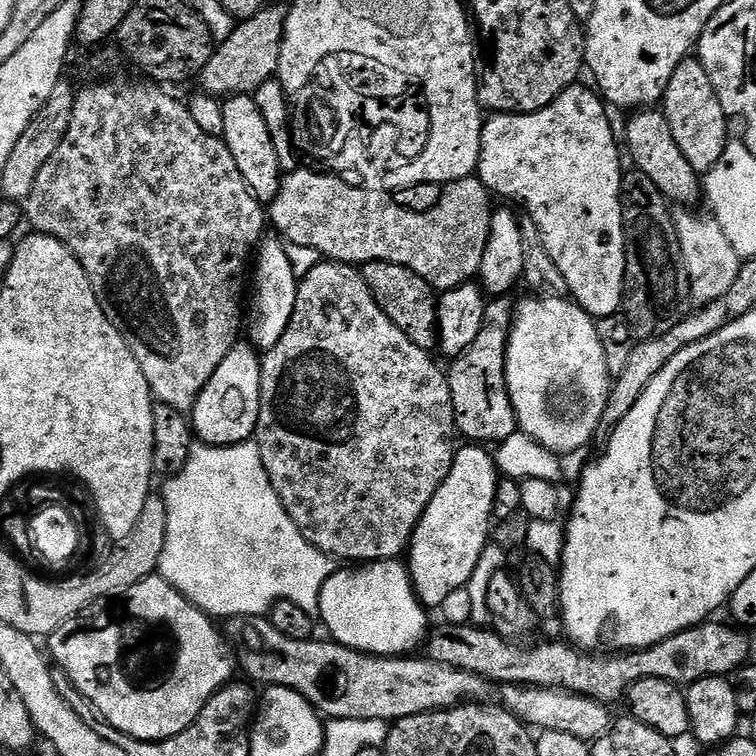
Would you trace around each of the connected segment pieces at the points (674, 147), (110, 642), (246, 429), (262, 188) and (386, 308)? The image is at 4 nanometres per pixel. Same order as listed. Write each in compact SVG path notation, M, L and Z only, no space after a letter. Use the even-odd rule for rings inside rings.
M636 110L628 120L628 129L622 132L622 140L626 152L632 155L635 171L646 174L654 186L663 194L665 200L676 206L692 206L702 196L702 176L686 162L682 150L678 150L678 142L674 142L674 134L670 134L670 122L666 122L663 111ZM628 143L628 148L627 144ZM676 203L676 204L675 204Z
M153 574L142 582L138 582L138 586L130 586L130 590L126 590L121 596L109 596L106 600L96 600L88 608L82 609L77 616L70 618L62 626L58 626L58 630L54 630L51 636L47 637L46 648L48 644L47 651L50 656L50 651L52 651L51 659L54 664L54 659L56 659L55 667L68 675L71 684L94 705L101 720L105 720L107 724L114 726L114 730L135 740L165 740L171 736L182 734L182 730L189 728L198 718L198 714L202 714L206 702L210 702L213 694L233 679L234 657L221 629L217 625L215 628L212 624L215 624L213 617L189 602L173 584L166 582L163 576Z
M238 342L222 358L210 382L202 386L190 413L192 430L199 443L228 448L231 444L247 444L255 437L260 409L260 361L257 349L248 342Z
M251 95L229 96L223 101L223 105L223 142L230 154L234 154L234 162L238 162L238 170L242 170L242 178L249 190L256 195L261 204L271 205L280 189L282 173L278 162L278 150L274 150L274 141L270 139L270 130L266 127L266 122L262 119L262 114Z
M370 262L363 265L364 281L370 286L370 294L378 302L378 306L418 346L423 352L431 353L437 347L436 323L438 322L437 289L431 288L414 270L406 266L398 266L394 262Z

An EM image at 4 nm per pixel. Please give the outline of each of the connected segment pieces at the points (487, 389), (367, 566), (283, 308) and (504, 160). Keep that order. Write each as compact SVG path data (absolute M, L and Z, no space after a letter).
M492 298L484 305L482 330L478 338L461 356L451 361L452 369L446 375L450 386L450 398L454 402L456 430L465 441L480 446L497 446L518 431L516 415L512 413L512 403L508 400L508 387L504 385L506 366L506 346L512 329L514 315L513 301L508 298Z
M399 559L374 560L333 571L322 586L319 623L328 627L333 641L372 656L408 656L425 643L430 632L429 613L412 587L407 567Z
M268 238L261 243L254 260L256 277L250 280L250 307L246 312L246 336L260 350L278 346L278 338L286 334L286 326L290 326L290 318L294 314L294 302L298 298L300 289L300 280L294 274L290 260L284 254L284 244L279 239L276 240Z
M580 82L572 84L565 92L558 94L558 98L554 98L554 102L550 102L550 106L537 112L489 115L484 121L484 129L482 130L478 179L487 186L493 197L505 196L508 200L517 200L528 211L528 216L532 219L533 226L536 227L537 233L535 232L535 235L538 237L540 245L544 247L546 254L550 254L554 266L558 266L558 270L562 270L562 278L566 278L566 286L571 299L581 308L585 308L591 316L599 318L617 315L624 302L626 262L624 261L624 223L622 222L622 206L620 205L620 181L622 179L620 152L622 156L622 148L618 143L617 133L616 136L612 133L612 124L608 121L609 109L606 107L605 101L591 87L589 87L590 89L583 88L582 85L583 83Z

